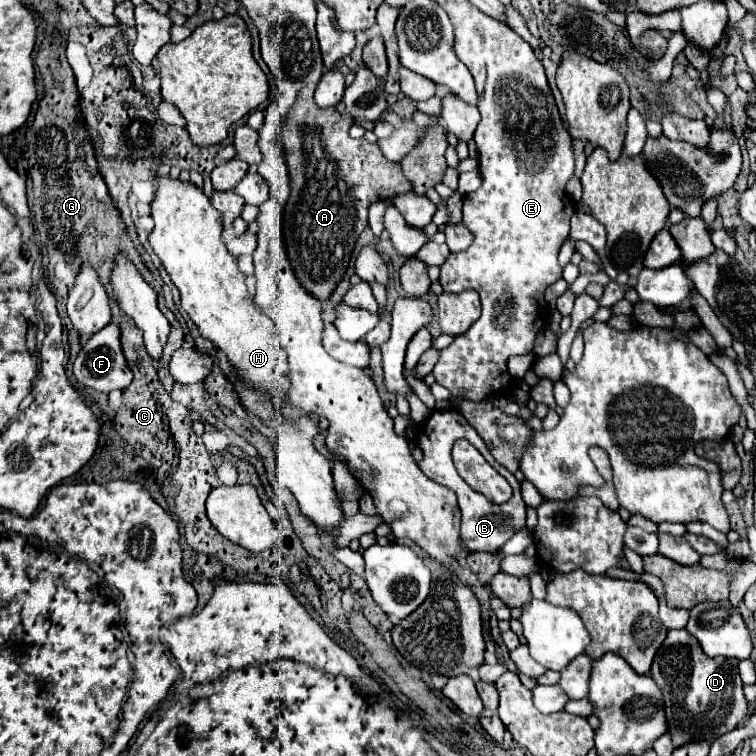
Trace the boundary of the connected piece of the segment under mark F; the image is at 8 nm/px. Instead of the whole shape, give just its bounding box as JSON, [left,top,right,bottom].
[73,322,133,392]

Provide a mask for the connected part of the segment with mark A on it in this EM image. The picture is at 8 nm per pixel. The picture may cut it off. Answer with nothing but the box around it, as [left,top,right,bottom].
[281,98,411,300]

